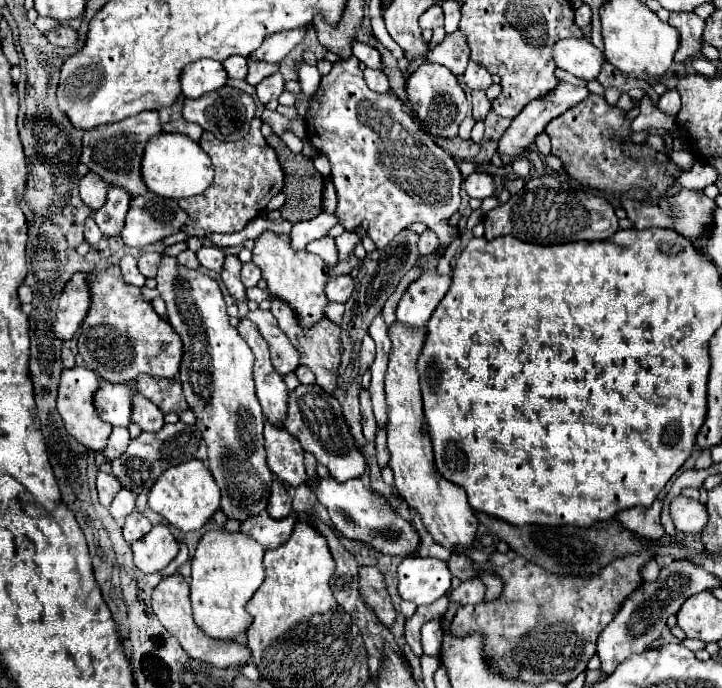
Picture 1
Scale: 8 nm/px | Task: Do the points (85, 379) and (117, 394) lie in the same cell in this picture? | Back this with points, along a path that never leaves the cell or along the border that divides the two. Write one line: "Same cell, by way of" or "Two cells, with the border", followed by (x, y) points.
Two cells, with the border (100, 381), (98, 392), (95, 392), (94, 395), (94, 405), (100, 417), (106, 423), (110, 423), (113, 426)

